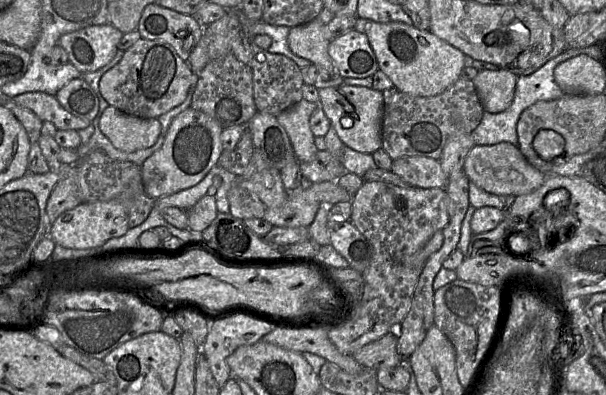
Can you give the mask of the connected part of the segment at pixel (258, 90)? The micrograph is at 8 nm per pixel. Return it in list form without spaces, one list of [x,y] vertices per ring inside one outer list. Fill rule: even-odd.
[[[251,42],[254,58],[250,61],[253,71],[253,97],[257,112],[278,116],[303,99],[304,85],[301,68],[290,58],[273,54]]]

